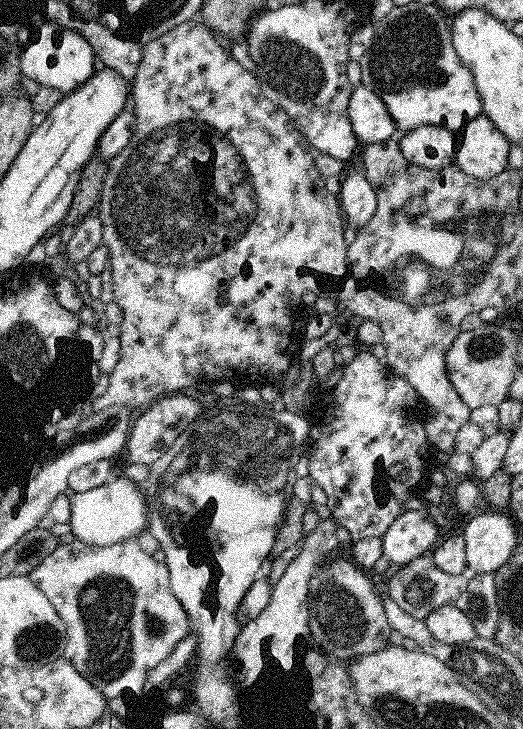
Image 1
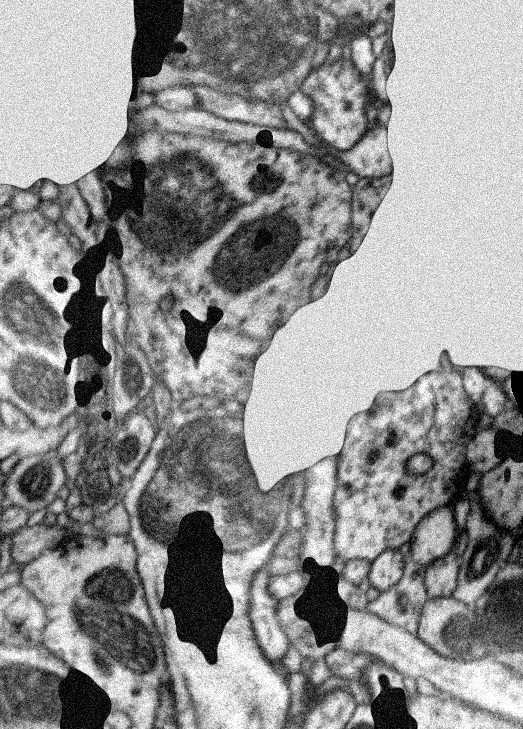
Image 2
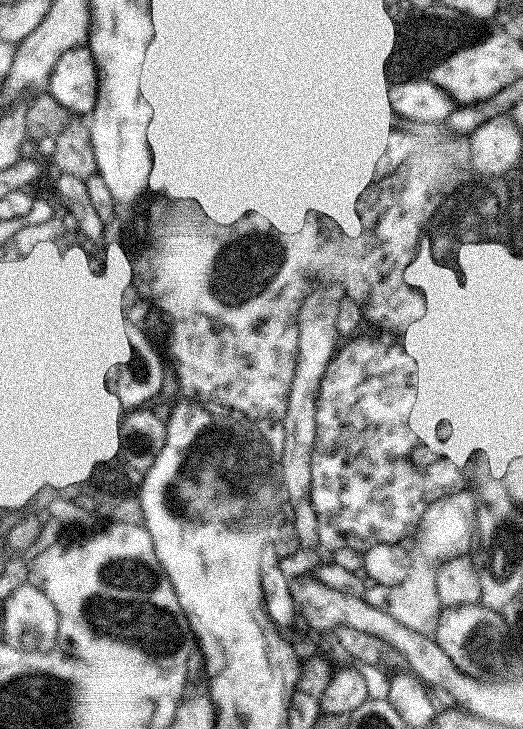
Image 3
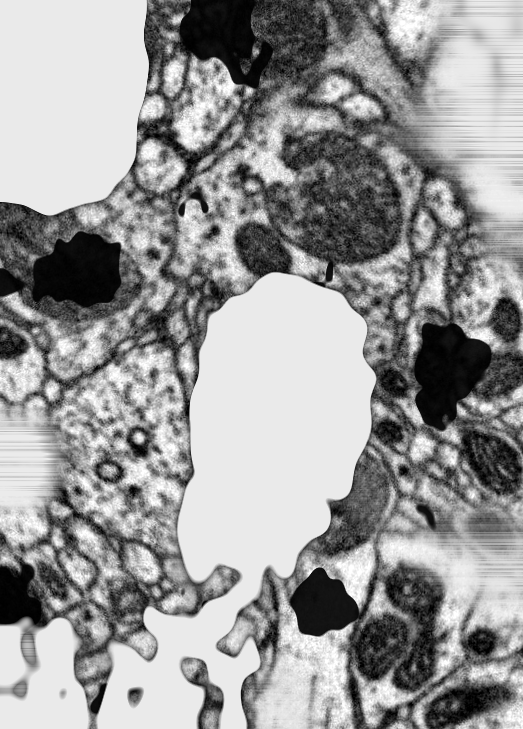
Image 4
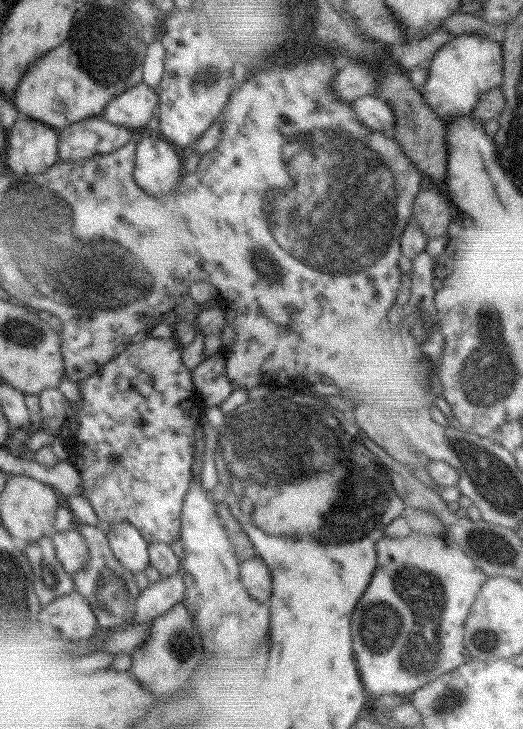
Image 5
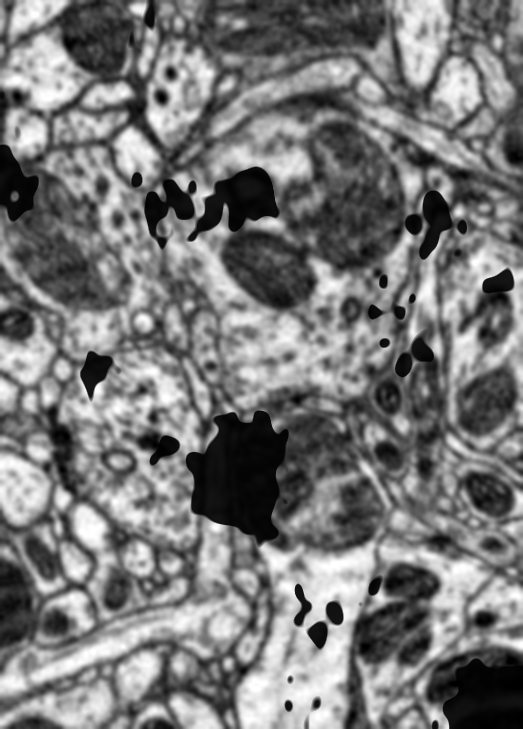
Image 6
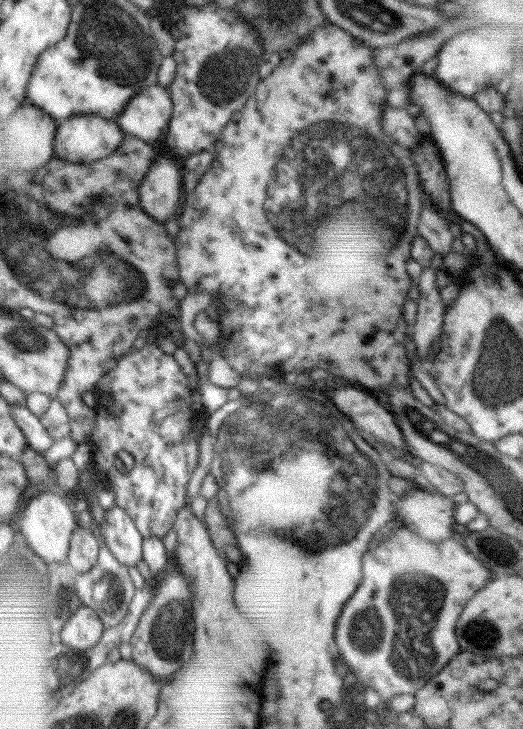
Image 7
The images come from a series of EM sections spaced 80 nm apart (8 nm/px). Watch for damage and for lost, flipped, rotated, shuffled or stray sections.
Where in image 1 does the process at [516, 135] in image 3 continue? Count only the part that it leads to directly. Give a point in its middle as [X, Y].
[480, 152]

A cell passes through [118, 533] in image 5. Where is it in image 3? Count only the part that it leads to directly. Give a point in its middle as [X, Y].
[385, 564]

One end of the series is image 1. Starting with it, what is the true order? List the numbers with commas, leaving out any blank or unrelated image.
1, 7, 5, 4, 6, 2, 3

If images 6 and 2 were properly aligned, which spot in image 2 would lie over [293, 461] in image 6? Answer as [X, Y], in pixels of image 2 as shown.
[221, 466]

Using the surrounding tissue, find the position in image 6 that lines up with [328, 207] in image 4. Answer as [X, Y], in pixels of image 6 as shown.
[351, 208]

